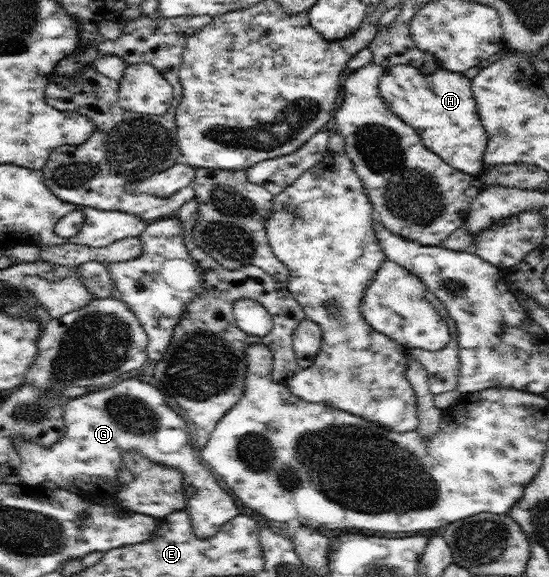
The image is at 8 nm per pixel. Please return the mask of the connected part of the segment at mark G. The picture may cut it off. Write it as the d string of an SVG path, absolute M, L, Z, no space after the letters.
M126 379L120 381L116 387L109 386L110 389L99 389L96 392L69 399L62 405L64 410L64 426L66 433L58 443L52 447L42 447L34 445L30 441L24 441L22 435L16 437L16 450L22 458L22 465L18 469L18 475L24 484L38 486L43 481L52 481L59 488L67 489L84 499L113 499L120 491L120 469L124 465L124 457L128 453L140 453L142 457L178 469L184 475L184 495L186 495L186 510L191 517L195 535L200 538L210 538L214 536L226 523L236 517L238 507L232 501L232 497L218 484L216 477L212 475L210 468L203 460L196 459L194 445L190 443L190 430L187 421L176 411L166 405L164 393L158 391L154 385L138 381L138 379Z

